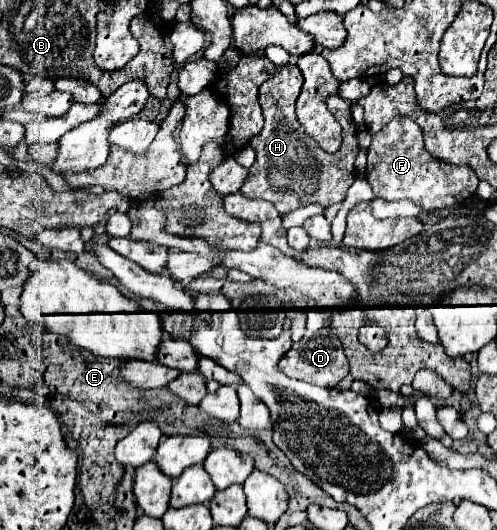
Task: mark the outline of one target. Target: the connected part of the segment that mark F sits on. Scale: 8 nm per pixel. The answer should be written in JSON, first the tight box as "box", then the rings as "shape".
{"box":[366,115,478,209],"shape":[[[406,115],[394,117],[382,131],[374,133],[368,149],[366,179],[372,185],[376,197],[384,201],[410,199],[422,209],[446,209],[466,203],[478,187],[478,177],[470,167],[444,163],[434,159],[424,149],[422,129]]]}

